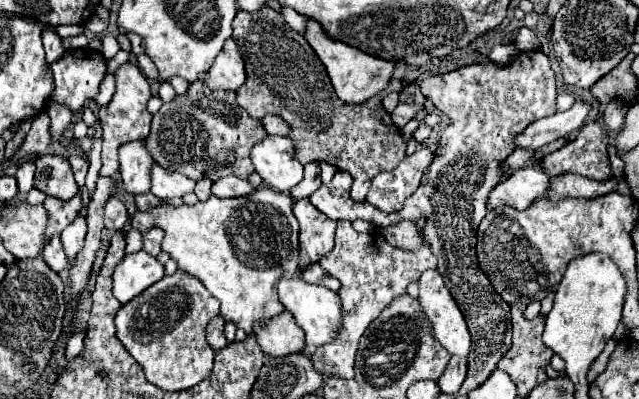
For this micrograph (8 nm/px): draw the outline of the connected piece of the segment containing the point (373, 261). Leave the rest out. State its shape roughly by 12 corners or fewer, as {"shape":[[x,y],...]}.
{"shape":[[342,220],[320,266],[342,284],[342,334],[320,374],[352,378],[368,324],[436,268],[426,240],[398,250]]}

